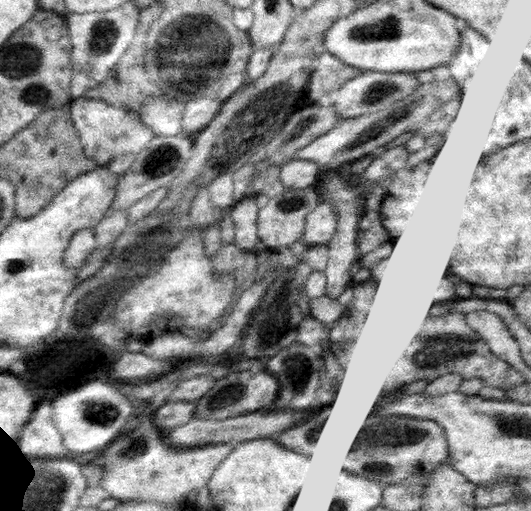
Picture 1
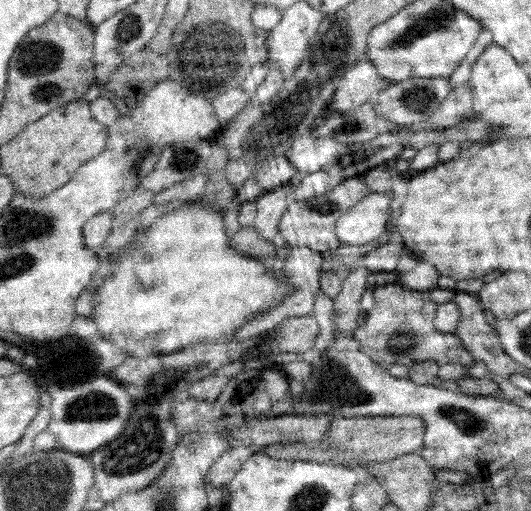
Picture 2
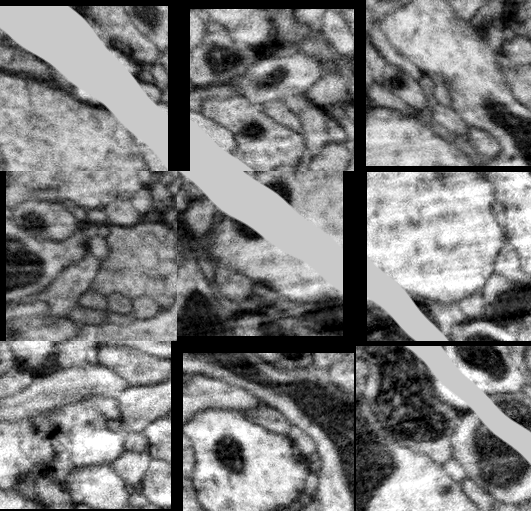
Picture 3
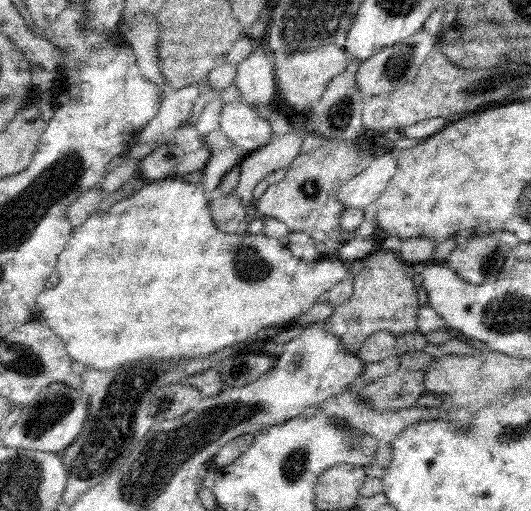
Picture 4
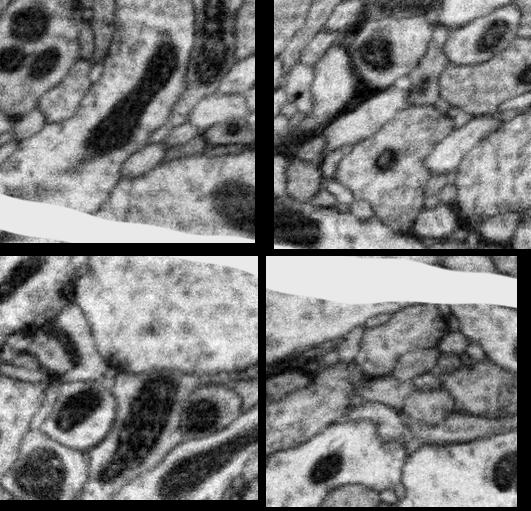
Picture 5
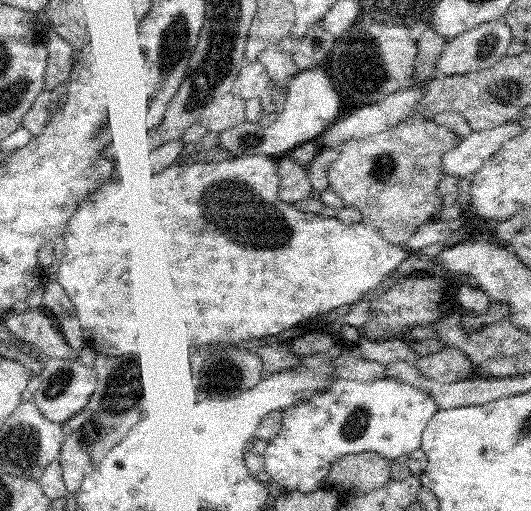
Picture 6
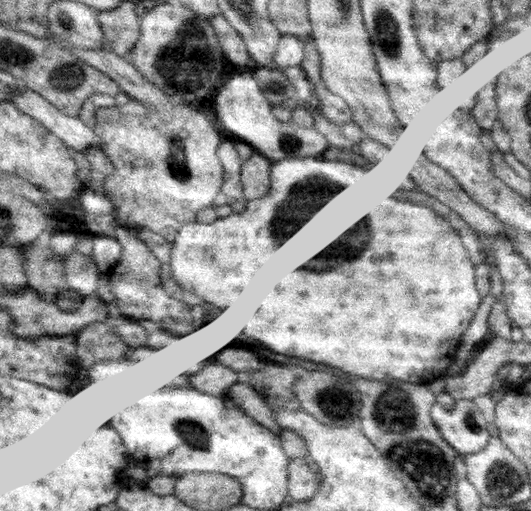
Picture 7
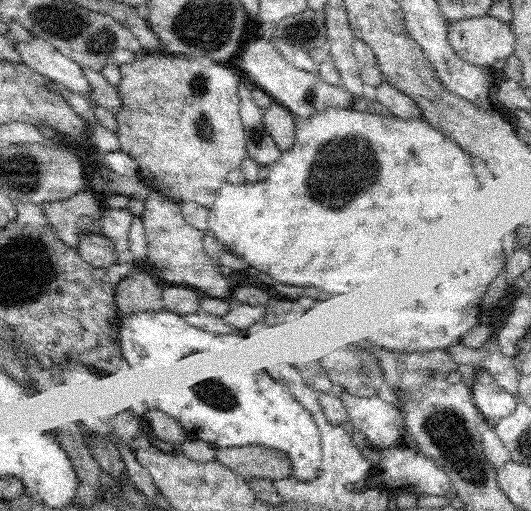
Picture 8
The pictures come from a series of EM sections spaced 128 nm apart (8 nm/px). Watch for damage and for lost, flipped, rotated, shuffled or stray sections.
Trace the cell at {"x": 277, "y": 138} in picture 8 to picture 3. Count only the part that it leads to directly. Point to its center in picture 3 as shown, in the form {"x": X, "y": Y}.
{"x": 331, "y": 162}

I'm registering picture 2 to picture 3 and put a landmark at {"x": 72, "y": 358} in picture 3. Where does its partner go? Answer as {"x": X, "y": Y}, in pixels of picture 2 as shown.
{"x": 464, "y": 426}

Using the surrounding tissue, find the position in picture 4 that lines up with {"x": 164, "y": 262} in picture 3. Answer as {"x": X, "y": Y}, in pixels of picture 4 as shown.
{"x": 356, "y": 303}

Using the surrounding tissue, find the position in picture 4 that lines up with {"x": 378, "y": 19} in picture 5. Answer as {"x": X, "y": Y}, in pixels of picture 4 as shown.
{"x": 295, "y": 41}

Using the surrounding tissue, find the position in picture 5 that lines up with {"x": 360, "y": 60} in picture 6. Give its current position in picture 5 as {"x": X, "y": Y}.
{"x": 379, "y": 47}

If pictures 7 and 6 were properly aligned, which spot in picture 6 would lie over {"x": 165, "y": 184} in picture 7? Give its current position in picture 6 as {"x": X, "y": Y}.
{"x": 396, "y": 186}

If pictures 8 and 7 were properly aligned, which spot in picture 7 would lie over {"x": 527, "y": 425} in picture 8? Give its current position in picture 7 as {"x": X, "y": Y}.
{"x": 499, "y": 462}

